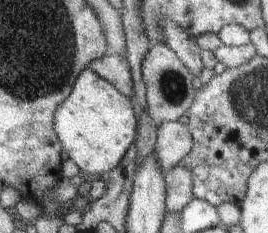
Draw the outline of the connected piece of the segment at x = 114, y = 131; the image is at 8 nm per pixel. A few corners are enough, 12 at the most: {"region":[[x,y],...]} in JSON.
{"region":[[90,68],[54,112],[60,146],[105,177],[134,144],[130,99]]}

